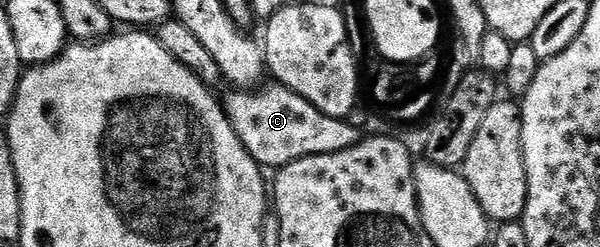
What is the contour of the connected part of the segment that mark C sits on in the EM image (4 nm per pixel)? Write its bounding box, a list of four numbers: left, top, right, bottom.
[223,82,363,170]

